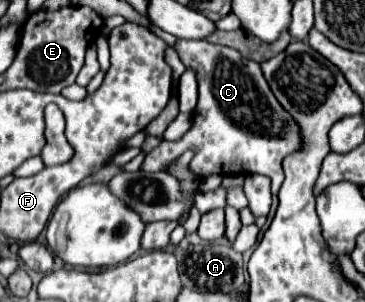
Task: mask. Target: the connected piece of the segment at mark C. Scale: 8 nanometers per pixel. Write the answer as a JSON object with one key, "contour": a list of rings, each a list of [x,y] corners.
{"contour":[[[178,40],[174,44],[182,64],[198,76],[198,106],[192,128],[178,140],[162,140],[146,154],[142,170],[160,172],[166,162],[186,150],[194,150],[192,168],[200,178],[208,174],[264,174],[270,176],[271,192],[276,194],[284,181],[282,160],[300,146],[300,126],[276,100],[266,84],[260,64],[246,60],[238,50],[206,40]]]}

